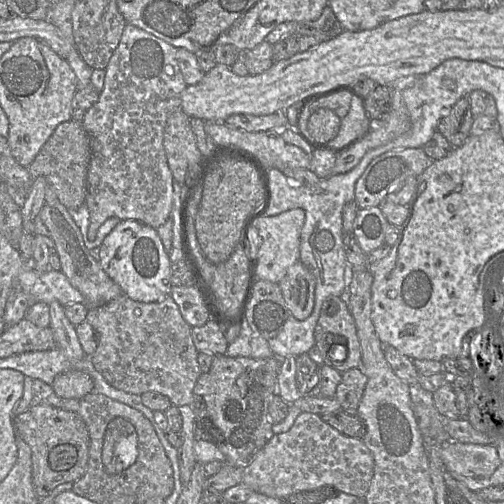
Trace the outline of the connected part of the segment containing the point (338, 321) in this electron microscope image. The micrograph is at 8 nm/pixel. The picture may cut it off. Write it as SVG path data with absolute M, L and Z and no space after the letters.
M329 296L324 301L314 331L315 345L324 363L344 372L360 367L361 346L354 318L340 296Z

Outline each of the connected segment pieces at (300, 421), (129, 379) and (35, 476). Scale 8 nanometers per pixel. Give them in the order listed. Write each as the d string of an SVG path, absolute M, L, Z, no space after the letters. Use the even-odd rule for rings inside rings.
M301 412L295 419L292 427L288 431L280 434L274 434L271 437L271 439L265 444L265 446L257 453L254 460L243 469L242 483L246 484L255 493L260 493L277 499L283 499L295 492L315 490L324 485L335 487L340 492L356 496L357 498L364 498L370 487L373 474L374 474L374 458L371 451L364 444L363 439L349 437L340 433L338 430L336 430L335 428L331 427L329 424L324 422L321 419L321 416L318 414L310 412Z
M122 294L102 306L89 309L86 321L99 338L96 351L87 357L111 386L136 395L158 392L168 397L172 405L178 408L193 402L193 390L202 374L198 364L198 350L192 339L193 327L183 318L171 294L161 301L149 303L138 302Z
M34 401L31 407L14 419L16 436L20 436L32 452L32 483L37 496L46 498L57 486L78 481L87 471L90 437L83 419L76 413Z

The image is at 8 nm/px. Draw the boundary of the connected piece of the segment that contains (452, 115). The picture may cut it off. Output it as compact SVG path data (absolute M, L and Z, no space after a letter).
M468 96L460 98L450 113L440 120L437 131L454 147L460 147L470 136L473 115Z

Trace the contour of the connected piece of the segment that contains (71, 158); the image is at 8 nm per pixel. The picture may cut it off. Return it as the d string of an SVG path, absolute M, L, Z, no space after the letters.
M69 120L60 123L40 149L35 160L28 166L32 178L43 176L61 204L76 209L85 203L87 172L91 159L89 137L82 122Z

